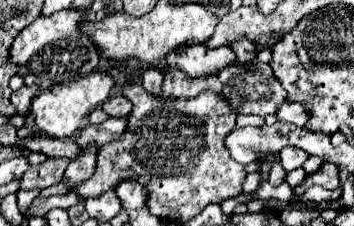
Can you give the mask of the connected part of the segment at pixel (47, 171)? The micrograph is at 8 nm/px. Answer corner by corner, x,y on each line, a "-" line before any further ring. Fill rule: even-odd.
57,157
57,159
47,159
41,165
29,167
25,177
21,177
21,189
45,189
49,185
63,181
63,173
67,165
69,159

